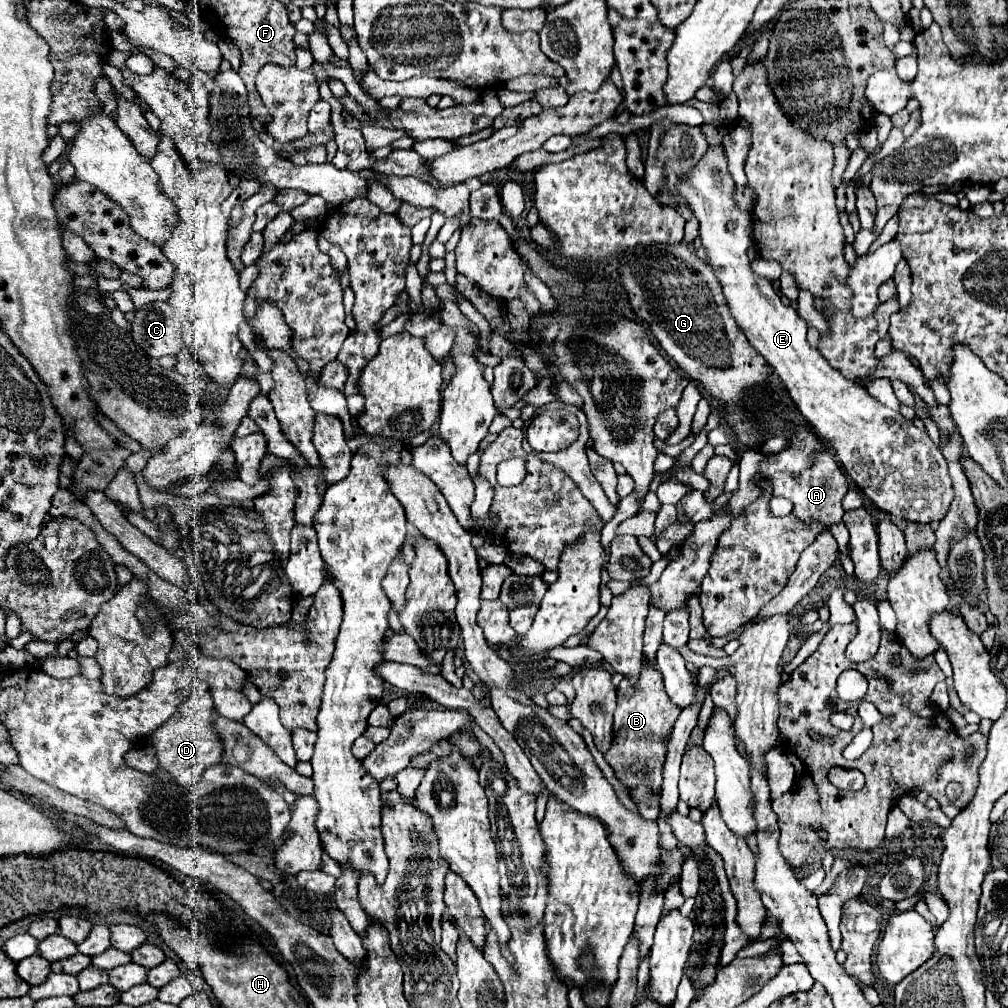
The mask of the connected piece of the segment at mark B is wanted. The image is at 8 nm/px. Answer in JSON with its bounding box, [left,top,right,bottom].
[604,662,678,790]

